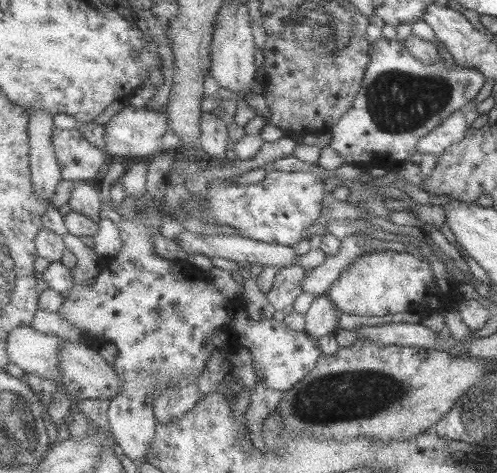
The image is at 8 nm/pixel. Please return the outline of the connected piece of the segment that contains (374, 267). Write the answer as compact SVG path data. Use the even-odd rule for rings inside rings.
M385 250L359 256L351 262L349 268L343 270L327 296L338 306L343 313L358 314L361 316L387 316L397 312L414 312L421 317L433 312L442 314L445 306L451 308L460 303L467 293L463 285L455 283L455 290L445 293L439 290L437 280L431 264L427 258L413 256L404 252Z

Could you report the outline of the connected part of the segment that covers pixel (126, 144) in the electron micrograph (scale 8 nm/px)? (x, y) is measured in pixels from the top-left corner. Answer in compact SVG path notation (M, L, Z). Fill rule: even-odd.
M126 103L125 108L105 124L107 153L123 158L130 156L151 156L163 152L163 136L169 132L170 121L167 115L147 108L133 107Z

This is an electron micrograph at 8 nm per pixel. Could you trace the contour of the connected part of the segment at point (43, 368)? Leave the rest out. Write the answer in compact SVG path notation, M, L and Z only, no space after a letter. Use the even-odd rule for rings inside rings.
M19 326L5 341L11 363L58 384L59 350L63 344L60 336L43 334L33 326Z

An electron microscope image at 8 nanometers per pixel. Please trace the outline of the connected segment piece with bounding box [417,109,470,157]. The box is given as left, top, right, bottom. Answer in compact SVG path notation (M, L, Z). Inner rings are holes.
M465 109L459 110L443 124L439 124L437 128L433 128L417 144L418 152L422 155L435 154L435 156L439 157L447 148L453 146L456 142L461 142L470 128L470 124L467 124L465 114Z

